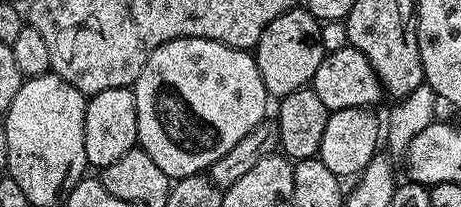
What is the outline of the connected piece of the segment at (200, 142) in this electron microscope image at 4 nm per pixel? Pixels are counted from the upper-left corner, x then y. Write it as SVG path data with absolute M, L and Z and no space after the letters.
M177 38L160 48L156 48L156 52L152 52L152 56L144 64L140 76L134 81L132 89L136 100L138 146L144 152L148 152L148 156L152 156L152 160L156 160L160 172L164 172L171 180L187 178L193 174L209 171L210 166L216 164L216 160L220 160L228 152L232 152L232 148L236 148L236 144L240 144L240 140L244 140L244 136L248 136L248 132L252 132L252 128L259 126L267 117L266 101L268 101L268 95L264 88L264 80L260 76L257 57L251 51L237 50L207 38Z

